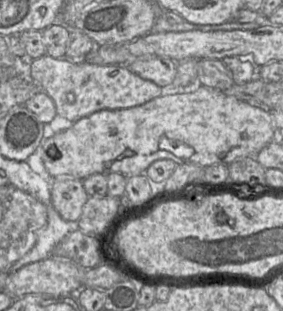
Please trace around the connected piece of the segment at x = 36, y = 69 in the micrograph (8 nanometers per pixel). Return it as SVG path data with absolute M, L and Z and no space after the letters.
M47 54L31 61L30 78L37 90L44 91L53 100L59 124L74 123L100 110L139 106L162 95L162 87L135 74L127 65L97 65L86 61L71 61L67 58L55 59Z

